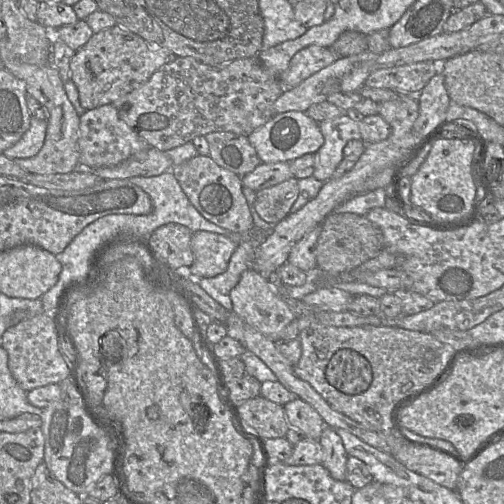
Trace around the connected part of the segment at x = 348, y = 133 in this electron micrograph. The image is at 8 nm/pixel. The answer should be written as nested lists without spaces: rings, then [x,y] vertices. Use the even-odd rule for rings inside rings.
[[[352,110],[318,124],[324,137],[324,144],[315,153],[316,163],[313,176],[325,182],[331,179],[333,172],[342,161],[345,145],[350,140],[361,139],[359,116]]]

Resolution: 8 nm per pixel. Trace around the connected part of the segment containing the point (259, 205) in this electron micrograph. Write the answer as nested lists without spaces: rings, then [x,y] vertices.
[[[292,177],[256,192],[254,207],[267,223],[276,225],[290,214],[299,193],[298,179]]]

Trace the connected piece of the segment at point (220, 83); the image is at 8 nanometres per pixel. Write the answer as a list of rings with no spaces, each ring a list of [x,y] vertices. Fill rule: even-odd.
[[[176,57],[113,105],[119,117],[150,146],[168,151],[212,132],[233,132],[248,137],[275,115],[273,104],[284,90],[278,75],[270,72],[257,57],[240,58],[219,65],[204,64],[192,57]]]

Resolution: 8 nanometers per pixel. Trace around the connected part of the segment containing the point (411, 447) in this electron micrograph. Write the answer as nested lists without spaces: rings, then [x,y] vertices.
[[[408,442],[393,457],[409,470],[421,474],[450,490],[457,490],[463,465],[429,445]]]

